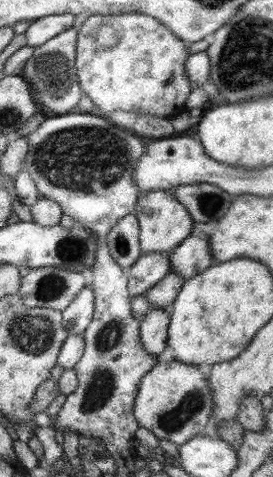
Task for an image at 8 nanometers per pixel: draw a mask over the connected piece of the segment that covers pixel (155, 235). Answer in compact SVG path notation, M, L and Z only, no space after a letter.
M171 189L151 191L141 194L134 210L140 228L139 240L142 253L167 252L174 249L193 232L195 223L187 209L174 197Z

